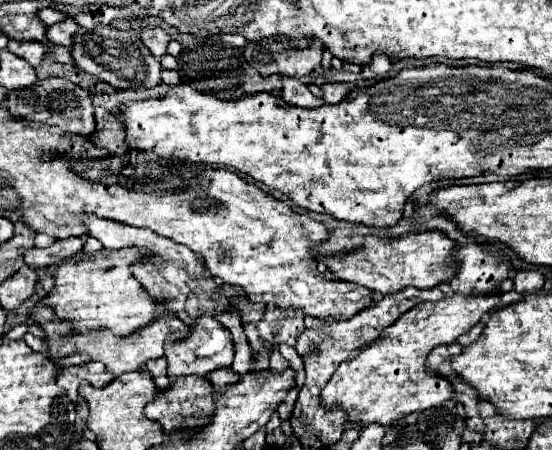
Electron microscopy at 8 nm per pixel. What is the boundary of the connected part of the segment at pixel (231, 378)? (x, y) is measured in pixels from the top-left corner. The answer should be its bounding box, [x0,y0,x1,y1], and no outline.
[206,369,242,397]

